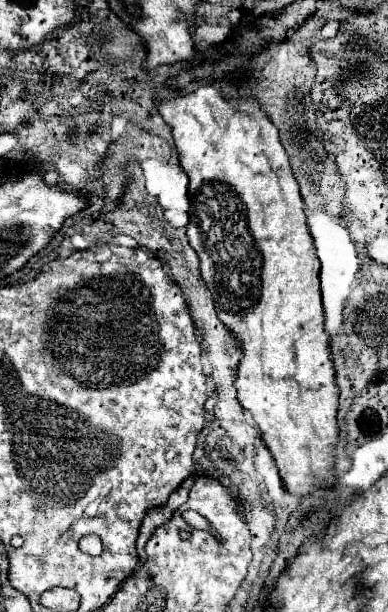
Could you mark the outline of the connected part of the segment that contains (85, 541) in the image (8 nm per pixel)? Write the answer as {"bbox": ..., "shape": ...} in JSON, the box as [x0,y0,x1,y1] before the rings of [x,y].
{"bbox":[79,534,103,556],"shape":[[[94,534],[83,536],[80,539],[79,547],[82,552],[91,556],[98,556],[103,551],[100,538]]]}

